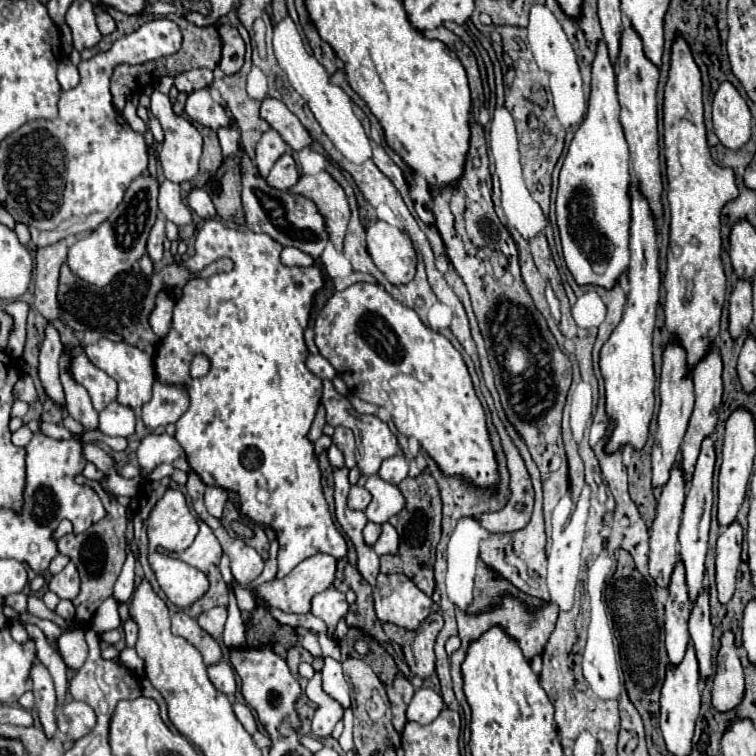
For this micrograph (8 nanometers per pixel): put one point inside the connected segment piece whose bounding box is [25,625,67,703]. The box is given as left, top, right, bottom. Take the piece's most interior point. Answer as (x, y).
(46, 653)

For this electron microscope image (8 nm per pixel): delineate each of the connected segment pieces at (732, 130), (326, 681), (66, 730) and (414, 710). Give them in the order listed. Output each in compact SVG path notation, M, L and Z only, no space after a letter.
M729 81L721 83L715 93L713 129L727 149L739 149L751 137L751 111Z
M327 657L325 667L321 671L321 679L323 679L323 691L329 697L333 697L343 709L347 709L349 701L351 701L351 689L349 689L349 683L345 681L345 675L341 671L341 663Z
M71 701L57 711L57 727L69 741L77 741L95 727L95 711L87 703Z
M421 687L415 691L409 709L407 709L407 721L417 721L417 723L431 723L437 719L437 715L443 711L445 703L439 693L435 693L429 687Z

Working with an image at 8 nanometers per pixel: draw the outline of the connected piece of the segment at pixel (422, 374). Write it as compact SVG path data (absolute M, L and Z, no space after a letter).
M355 283L343 291L335 291L321 309L315 319L315 345L333 363L333 369L349 391L367 403L383 403L399 433L415 437L445 475L465 475L465 479L473 479L479 487L497 483L497 461L485 427L485 411L475 395L463 357L449 339L425 327L413 309L397 303L375 283Z

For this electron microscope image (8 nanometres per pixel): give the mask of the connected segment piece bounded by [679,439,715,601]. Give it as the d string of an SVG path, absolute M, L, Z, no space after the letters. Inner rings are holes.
M705 439L703 447L701 447L701 455L697 459L693 481L687 485L685 511L683 511L683 521L681 521L681 529L679 529L679 561L685 565L685 575L687 575L687 587L689 587L689 599L691 601L695 601L697 595L703 591L703 581L705 581L707 535L709 535L711 505L713 505L713 465L715 465L713 441Z

